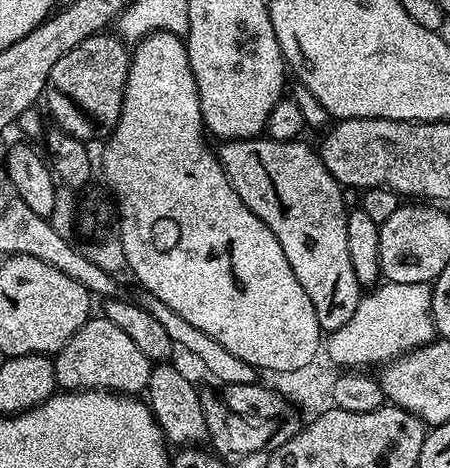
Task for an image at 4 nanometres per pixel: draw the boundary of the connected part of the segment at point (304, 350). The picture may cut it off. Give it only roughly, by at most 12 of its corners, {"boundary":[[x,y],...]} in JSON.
{"boundary":[[182,35],[132,47],[99,158],[128,273],[227,352],[323,331],[209,147]]}

